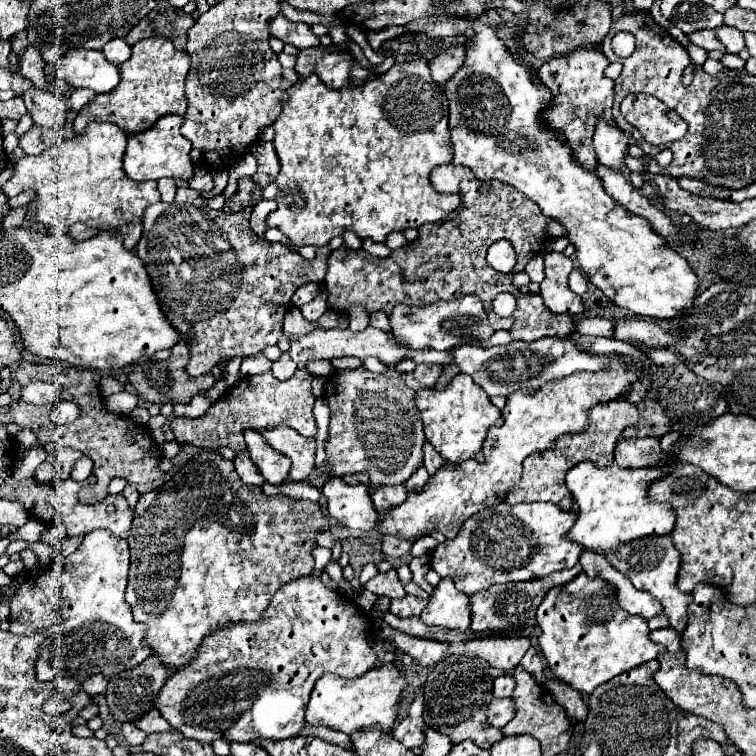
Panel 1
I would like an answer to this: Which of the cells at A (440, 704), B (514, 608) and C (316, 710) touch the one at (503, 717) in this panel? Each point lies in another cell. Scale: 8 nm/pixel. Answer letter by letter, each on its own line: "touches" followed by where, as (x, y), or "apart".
A: touches (486, 717)
B: apart
C: apart

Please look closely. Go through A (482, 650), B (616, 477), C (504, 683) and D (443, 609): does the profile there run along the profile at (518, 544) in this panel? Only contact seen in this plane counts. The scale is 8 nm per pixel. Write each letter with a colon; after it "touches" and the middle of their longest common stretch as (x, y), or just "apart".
A: apart
B: touches (569, 529)
C: apart
D: touches (456, 586)

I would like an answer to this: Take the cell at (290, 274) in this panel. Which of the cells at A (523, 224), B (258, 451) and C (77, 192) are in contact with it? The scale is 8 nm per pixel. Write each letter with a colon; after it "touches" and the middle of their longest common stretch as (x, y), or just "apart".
A: touches (326, 267)
B: apart
C: touches (142, 222)

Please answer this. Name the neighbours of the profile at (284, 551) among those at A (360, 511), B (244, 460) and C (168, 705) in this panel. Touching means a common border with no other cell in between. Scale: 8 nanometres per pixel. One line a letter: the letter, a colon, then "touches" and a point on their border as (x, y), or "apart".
A: touches (326, 512)
B: touches (240, 477)
C: touches (240, 620)

